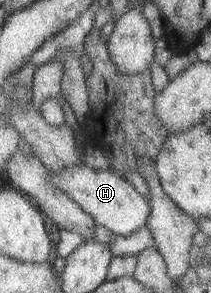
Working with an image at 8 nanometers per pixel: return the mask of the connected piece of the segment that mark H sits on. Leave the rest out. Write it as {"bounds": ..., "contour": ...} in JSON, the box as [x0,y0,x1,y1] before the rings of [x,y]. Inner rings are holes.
{"bounds":[50,163,152,236],"contour":[[[83,163],[76,167],[53,172],[50,182],[60,186],[71,199],[93,215],[96,223],[107,227],[116,235],[129,236],[142,229],[148,223],[148,217],[152,213],[152,205],[148,197],[138,193],[134,185],[130,185],[126,179],[122,179],[120,175],[109,170],[96,171]]]}

